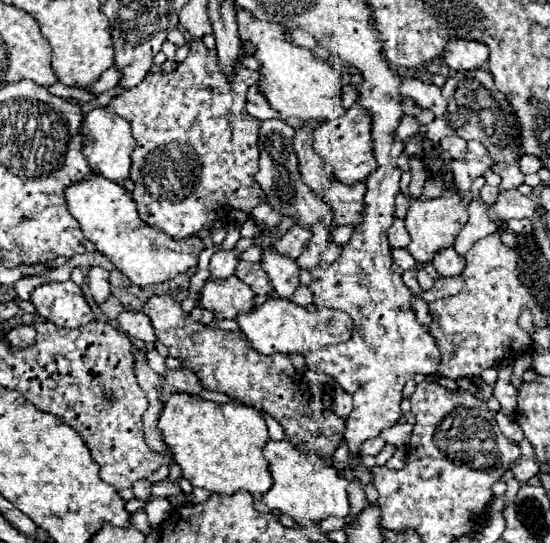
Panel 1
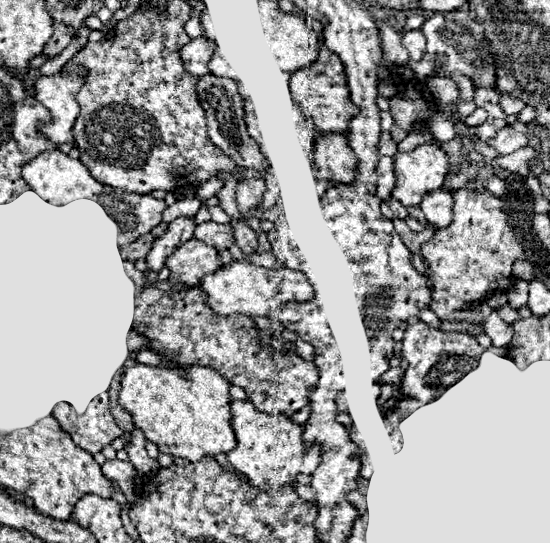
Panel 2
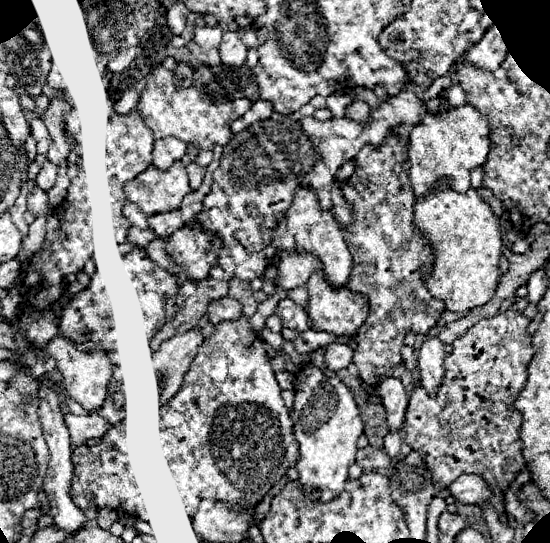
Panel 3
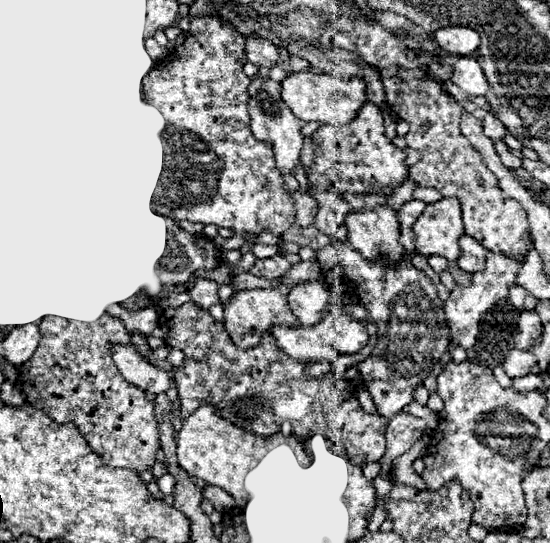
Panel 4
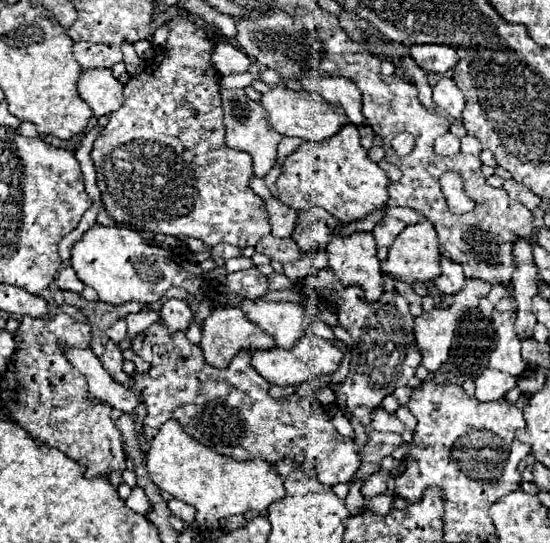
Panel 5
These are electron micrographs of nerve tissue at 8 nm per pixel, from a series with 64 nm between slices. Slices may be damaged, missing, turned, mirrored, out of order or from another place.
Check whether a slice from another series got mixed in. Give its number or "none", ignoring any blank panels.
none

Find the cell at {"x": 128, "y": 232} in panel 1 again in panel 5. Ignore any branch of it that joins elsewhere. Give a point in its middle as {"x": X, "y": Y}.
{"x": 122, "y": 268}

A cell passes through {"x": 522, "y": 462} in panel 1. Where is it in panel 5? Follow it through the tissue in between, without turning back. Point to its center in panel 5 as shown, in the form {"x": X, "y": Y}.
{"x": 543, "y": 478}

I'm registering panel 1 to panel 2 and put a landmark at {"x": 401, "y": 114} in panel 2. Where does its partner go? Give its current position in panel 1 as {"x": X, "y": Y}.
{"x": 419, "y": 172}

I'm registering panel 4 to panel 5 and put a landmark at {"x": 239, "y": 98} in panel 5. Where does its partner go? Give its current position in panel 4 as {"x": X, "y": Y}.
{"x": 261, "y": 83}

